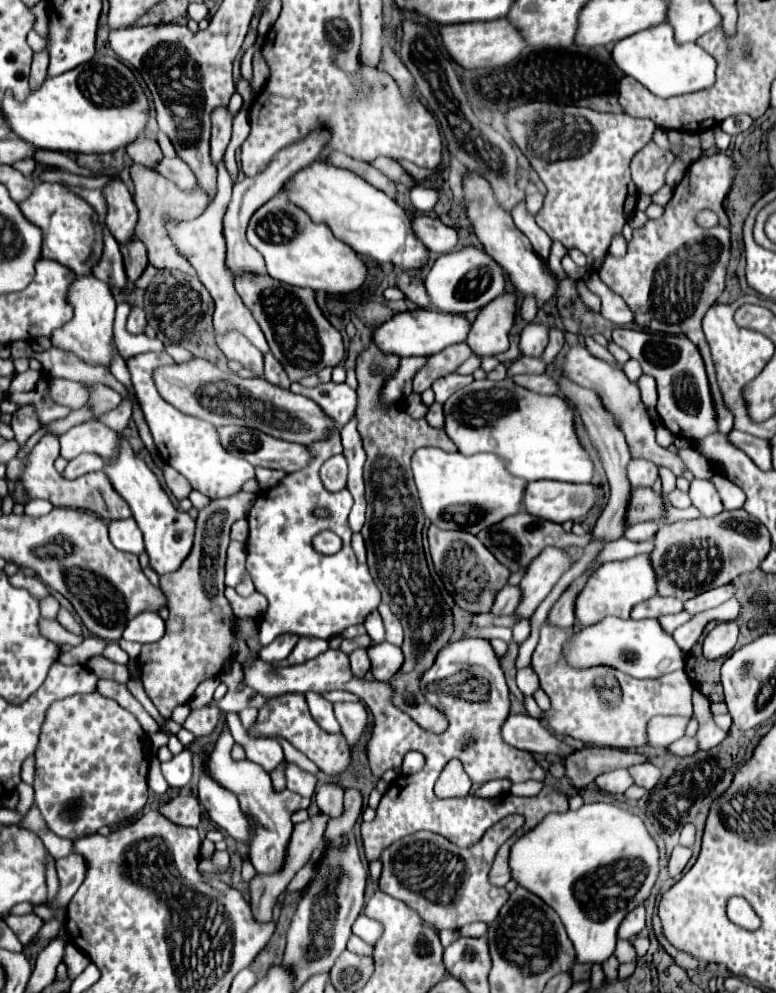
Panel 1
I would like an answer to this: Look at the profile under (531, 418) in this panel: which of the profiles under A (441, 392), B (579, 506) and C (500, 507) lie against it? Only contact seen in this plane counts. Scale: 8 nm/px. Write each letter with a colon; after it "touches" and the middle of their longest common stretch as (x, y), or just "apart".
A: touches (456, 390)
B: touches (577, 482)
C: touches (499, 458)

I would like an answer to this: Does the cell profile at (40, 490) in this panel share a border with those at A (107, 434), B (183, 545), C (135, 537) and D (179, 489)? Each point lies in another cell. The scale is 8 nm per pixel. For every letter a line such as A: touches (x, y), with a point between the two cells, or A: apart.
A: touches (59, 445)
B: touches (118, 492)
C: touches (119, 519)
D: apart

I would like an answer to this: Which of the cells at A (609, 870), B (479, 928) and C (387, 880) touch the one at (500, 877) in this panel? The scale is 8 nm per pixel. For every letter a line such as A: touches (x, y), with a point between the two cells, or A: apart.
A: touches (508, 859)
B: apart
C: touches (492, 864)

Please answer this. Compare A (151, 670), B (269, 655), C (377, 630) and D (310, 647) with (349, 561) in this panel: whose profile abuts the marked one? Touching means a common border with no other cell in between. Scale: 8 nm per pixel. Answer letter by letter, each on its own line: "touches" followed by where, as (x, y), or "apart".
A: touches (251, 506)
B: touches (282, 634)
C: touches (368, 614)
D: touches (314, 637)

